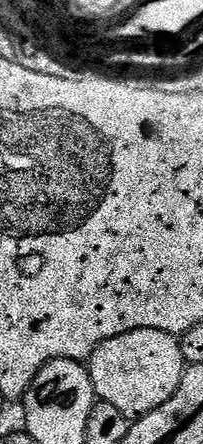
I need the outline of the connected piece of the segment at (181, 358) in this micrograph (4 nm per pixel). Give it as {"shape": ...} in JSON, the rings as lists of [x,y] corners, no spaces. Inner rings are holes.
{"shape":[[[136,328],[119,338],[107,338],[89,355],[89,377],[96,399],[115,406],[124,416],[136,418],[159,410],[183,378],[187,361],[181,349],[181,340],[174,333],[150,328]]]}

